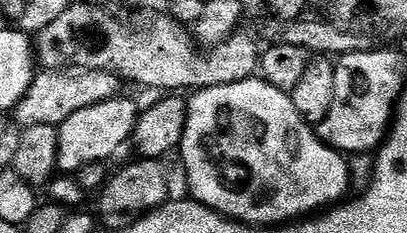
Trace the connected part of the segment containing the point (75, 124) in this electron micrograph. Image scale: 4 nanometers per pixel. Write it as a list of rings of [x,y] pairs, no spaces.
[[[116,96],[101,104],[93,104],[89,108],[81,108],[69,116],[57,129],[57,164],[64,175],[74,175],[85,164],[107,162],[122,148],[128,145],[129,139],[135,132],[135,120],[139,117],[140,107],[135,107],[124,96]]]

